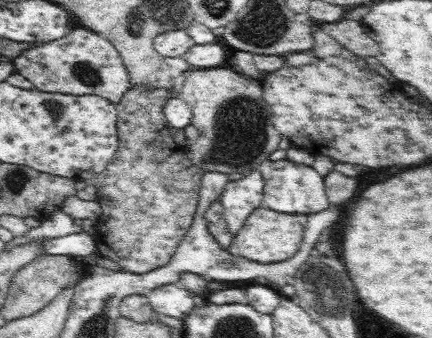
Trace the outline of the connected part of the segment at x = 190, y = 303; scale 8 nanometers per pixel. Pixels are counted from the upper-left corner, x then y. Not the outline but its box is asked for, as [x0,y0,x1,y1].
[145,283,195,320]

